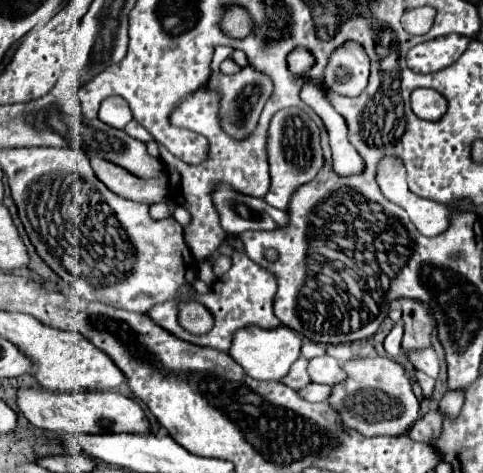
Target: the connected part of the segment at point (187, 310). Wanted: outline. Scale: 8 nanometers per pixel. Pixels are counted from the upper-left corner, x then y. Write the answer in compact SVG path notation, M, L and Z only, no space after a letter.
M189 301L179 307L179 324L189 333L201 335L211 329L213 317L211 313L207 313L205 305L197 301Z

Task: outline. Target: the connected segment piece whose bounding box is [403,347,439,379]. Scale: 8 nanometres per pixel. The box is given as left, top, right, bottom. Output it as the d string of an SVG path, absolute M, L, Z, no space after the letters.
M417 349L417 351L403 351L411 365L417 369L417 371L423 371L427 373L429 377L435 377L437 379L437 373L439 373L439 361L437 361L437 355L433 349Z

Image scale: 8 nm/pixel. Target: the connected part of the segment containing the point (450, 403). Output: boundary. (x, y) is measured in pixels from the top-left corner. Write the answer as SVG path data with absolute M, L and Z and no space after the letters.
M447 391L439 403L439 410L449 419L457 419L463 405L463 393L461 391Z

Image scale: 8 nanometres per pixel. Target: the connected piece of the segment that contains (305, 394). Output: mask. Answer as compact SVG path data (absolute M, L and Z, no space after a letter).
M309 383L307 387L303 387L299 391L299 395L311 403L317 403L317 401L325 401L331 393L331 385L319 385L319 383Z

